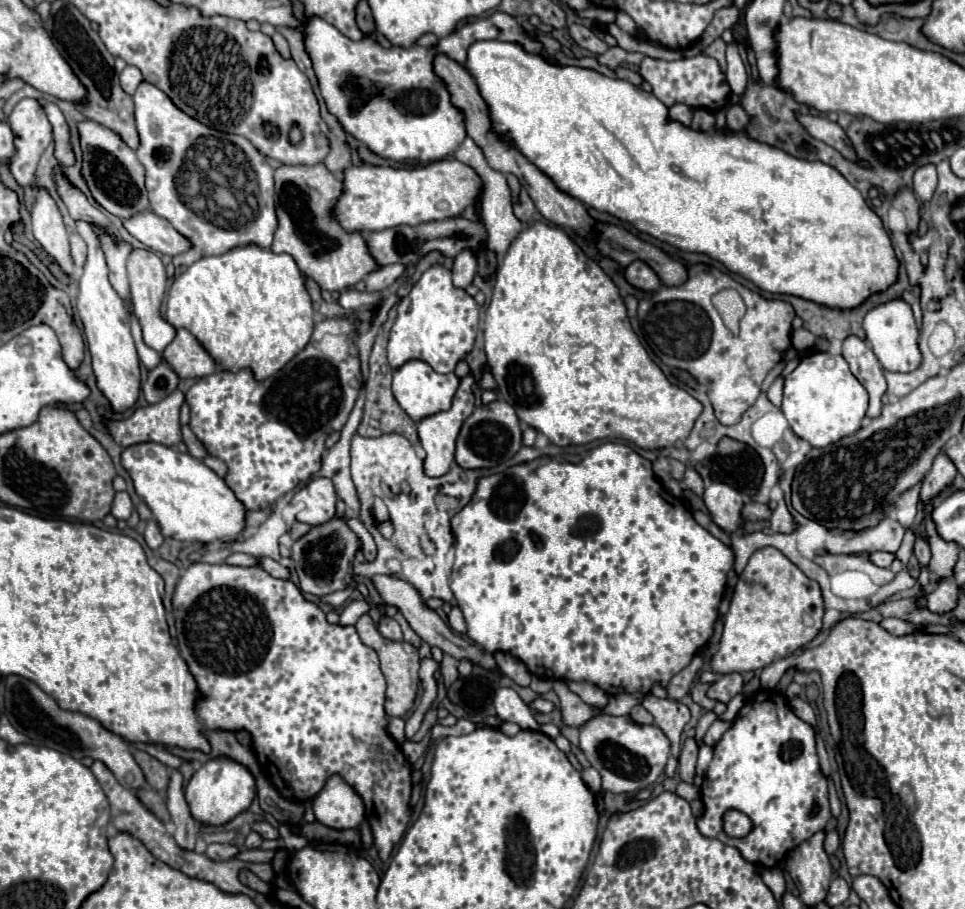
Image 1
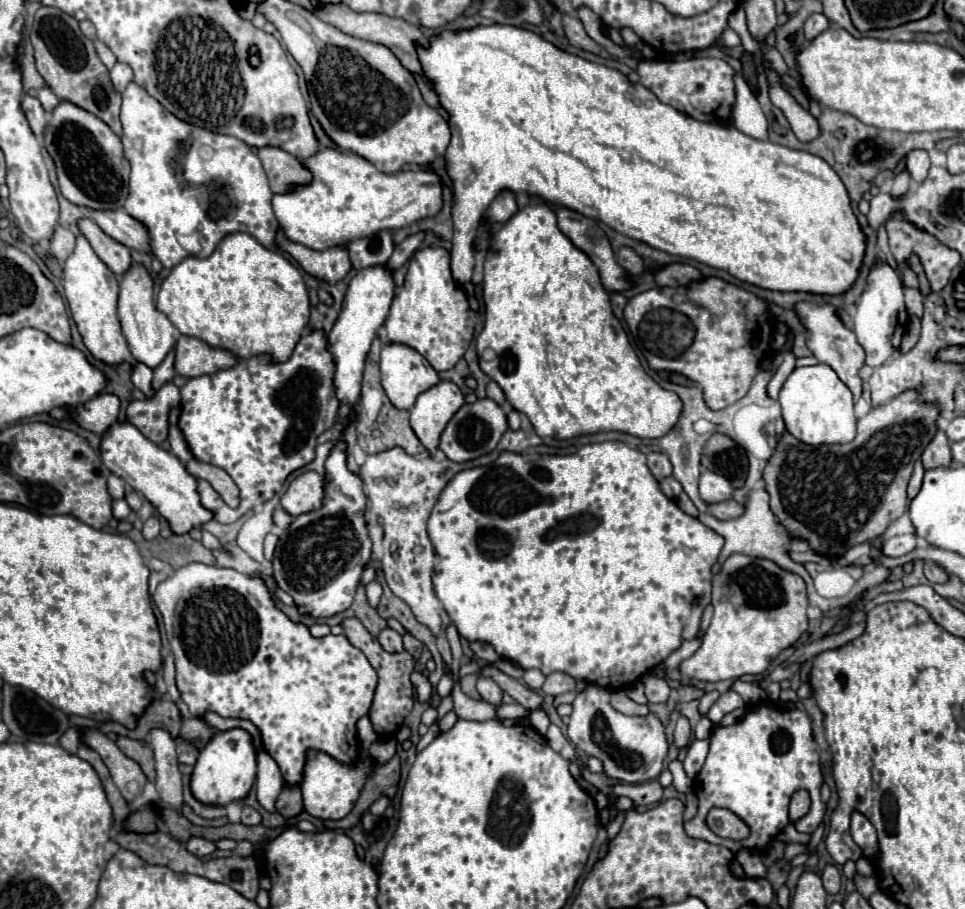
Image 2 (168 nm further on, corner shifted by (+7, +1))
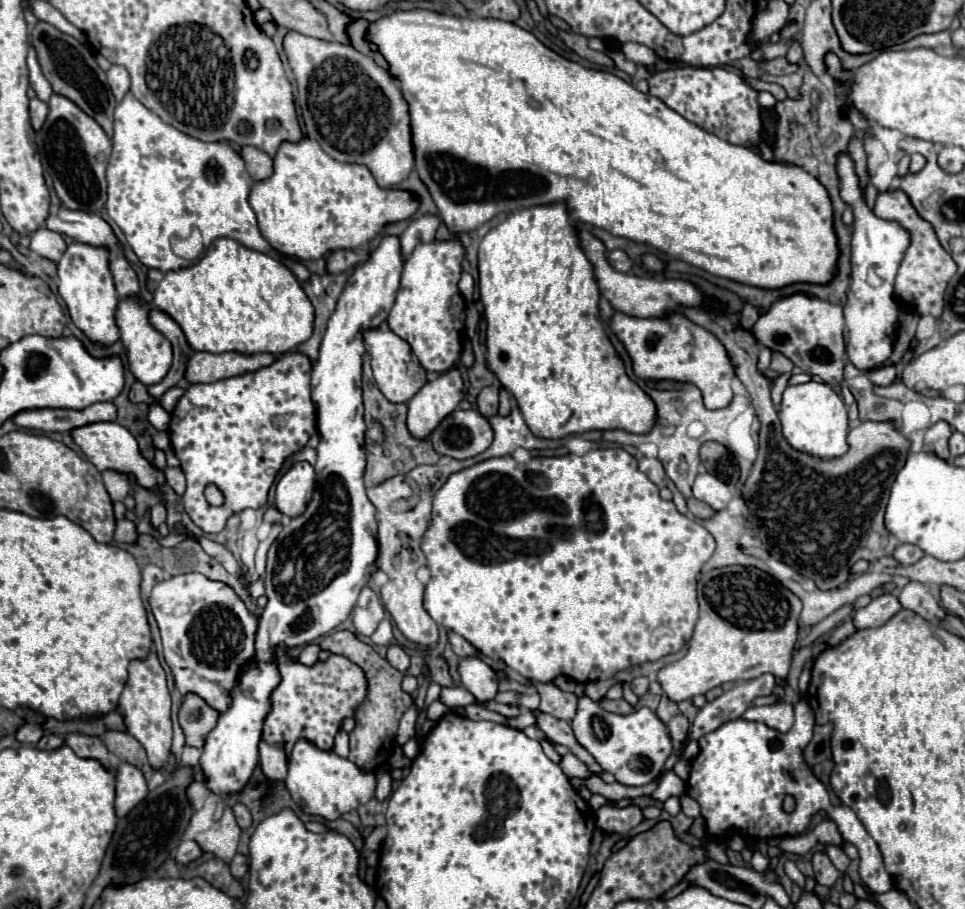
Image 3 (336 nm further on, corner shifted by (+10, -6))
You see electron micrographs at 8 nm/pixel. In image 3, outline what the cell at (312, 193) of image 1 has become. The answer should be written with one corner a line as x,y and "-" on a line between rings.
244,146
242,148
242,158
246,162
246,168
248,168
252,180
262,182
262,180
270,178
270,174
274,174
272,158
266,152
262,152
262,150
254,148
254,146

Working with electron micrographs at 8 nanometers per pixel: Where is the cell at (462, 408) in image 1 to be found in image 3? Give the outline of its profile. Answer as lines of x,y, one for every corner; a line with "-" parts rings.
452,368
440,374
408,400
408,432
418,440
426,440
430,432
456,410
462,398
460,372

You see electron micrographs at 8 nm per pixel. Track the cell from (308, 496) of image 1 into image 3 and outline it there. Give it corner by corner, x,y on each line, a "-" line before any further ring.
308,462
296,464
280,478
276,486
276,508
288,518
300,516
312,498
314,484
316,484
314,468

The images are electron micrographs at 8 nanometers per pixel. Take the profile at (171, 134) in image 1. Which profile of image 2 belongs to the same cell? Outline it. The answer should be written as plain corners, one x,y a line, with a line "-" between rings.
129,83
129,87
123,91
123,103
121,103
121,123
123,123
123,155
131,165
129,175
129,197
125,201
125,211
143,223
149,231
149,245
153,249
153,255
163,263
163,267
171,269
173,265
181,263
189,253
177,243
175,231
167,223
167,209
197,209
203,211
203,223
207,219
207,235
201,235
203,241
203,257
211,255
217,243
231,231
245,231
253,235
263,247
273,249
275,237
279,231
277,219
273,215
271,207
271,189
265,179
265,171
261,167
261,161
257,159
257,153
245,145
241,139
231,135
217,135
207,129
189,125
185,121
179,121
175,115
171,115
157,99
153,99
143,87
137,83

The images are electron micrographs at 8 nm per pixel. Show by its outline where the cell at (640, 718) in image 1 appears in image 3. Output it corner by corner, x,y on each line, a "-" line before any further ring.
602,698
598,704
600,704
604,710
614,712
614,714
622,714
622,716
634,712
634,706
630,706
624,698
622,698
622,700
606,700
606,698

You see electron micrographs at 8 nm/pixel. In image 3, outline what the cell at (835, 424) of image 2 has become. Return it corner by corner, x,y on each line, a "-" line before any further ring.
806,382
798,386
788,386
780,402
780,422
782,434
790,446
796,450
814,454
818,458
836,458
848,450
848,412
840,394
836,394
824,382

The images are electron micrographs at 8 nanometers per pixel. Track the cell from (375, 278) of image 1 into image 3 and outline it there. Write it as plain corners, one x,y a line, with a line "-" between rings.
430,214
412,220
410,226
404,230
404,234
400,236
402,260
406,260
420,242
432,242
438,224
440,224
440,220
436,216
430,216

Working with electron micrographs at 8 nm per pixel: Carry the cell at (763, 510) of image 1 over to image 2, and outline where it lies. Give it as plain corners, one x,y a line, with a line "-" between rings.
729,499
729,501
721,501
721,503
711,503
709,511
717,519
733,519
733,517
739,517
743,513
743,507
739,503
735,503
733,499

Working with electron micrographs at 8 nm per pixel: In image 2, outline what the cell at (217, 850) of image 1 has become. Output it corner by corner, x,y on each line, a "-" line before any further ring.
191,837
185,847
187,847
189,853
193,853
197,857
205,857
205,855
211,855
215,851
215,843
207,841
203,837

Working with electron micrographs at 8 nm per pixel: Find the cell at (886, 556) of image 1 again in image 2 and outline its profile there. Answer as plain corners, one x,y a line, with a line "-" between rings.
897,535
897,537
891,537
883,543
883,555
901,557
901,555
911,553
915,547
917,547
915,535

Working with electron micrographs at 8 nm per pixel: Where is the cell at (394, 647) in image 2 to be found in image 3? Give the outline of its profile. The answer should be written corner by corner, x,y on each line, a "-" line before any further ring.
398,644
388,646
386,660
388,660
396,670
400,670
400,672
406,672
406,668
410,666
410,658
408,658
408,654
406,654

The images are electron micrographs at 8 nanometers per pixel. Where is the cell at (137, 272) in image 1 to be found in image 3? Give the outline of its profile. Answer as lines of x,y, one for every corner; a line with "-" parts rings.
138,296
122,298
118,302
118,310
116,310
116,324
120,328
120,340
128,354
130,372
136,376
136,380
140,380
146,386
160,382
170,368
172,346
170,346
168,338
150,324
150,306

